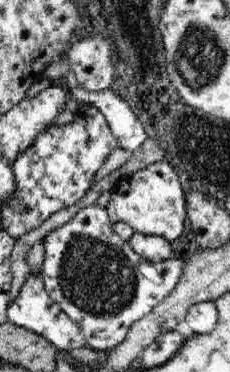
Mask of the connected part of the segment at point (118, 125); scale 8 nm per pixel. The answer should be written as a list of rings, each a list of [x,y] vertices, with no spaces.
[[[73,87],[71,94],[82,103],[82,106],[92,105],[104,115],[121,150],[133,152],[147,140],[147,131],[133,115],[131,106],[110,89],[90,92],[80,87]]]

